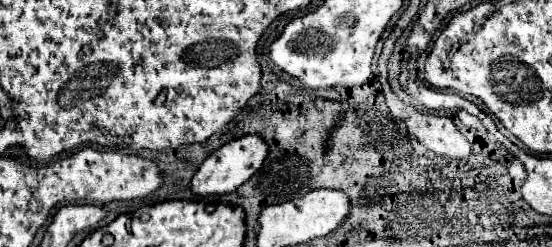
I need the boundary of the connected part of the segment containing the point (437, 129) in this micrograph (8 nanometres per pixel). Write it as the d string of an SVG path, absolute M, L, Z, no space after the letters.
M386 79L386 83L382 85L382 92L390 113L394 117L398 117L398 121L404 125L404 129L408 133L412 133L412 137L416 137L416 141L420 141L420 145L428 145L428 149L432 149L432 153L436 153L436 157L440 157L440 161L444 165L452 165L454 157L472 155L472 145L456 129L456 125L452 123L450 117L426 115L426 113L420 113L408 105L404 105L402 101L398 101L394 97L389 86Z

